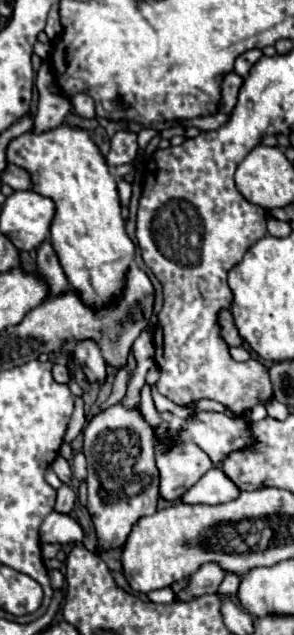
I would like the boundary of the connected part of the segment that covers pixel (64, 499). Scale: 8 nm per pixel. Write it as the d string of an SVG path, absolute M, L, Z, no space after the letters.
M64 484L58 488L58 498L56 498L54 510L60 514L68 514L74 508L74 502L76 502L76 492Z

